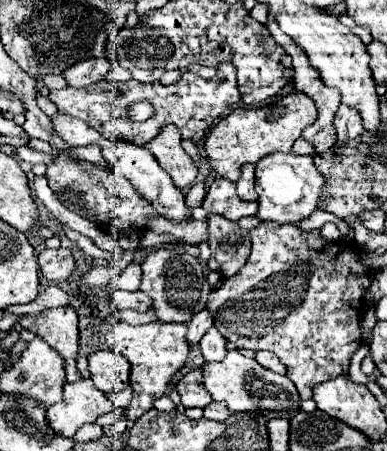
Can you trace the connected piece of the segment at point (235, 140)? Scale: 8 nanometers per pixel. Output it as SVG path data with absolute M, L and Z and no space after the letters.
M294 92L288 96L276 98L272 104L260 108L260 110L246 110L238 108L226 118L222 118L212 132L208 134L204 142L204 150L208 156L210 168L230 182L236 182L240 176L240 166L246 162L256 164L260 158L272 154L272 152L290 152L296 138L300 138L302 130L310 124L314 124L318 112L314 102L304 96L302 92Z

